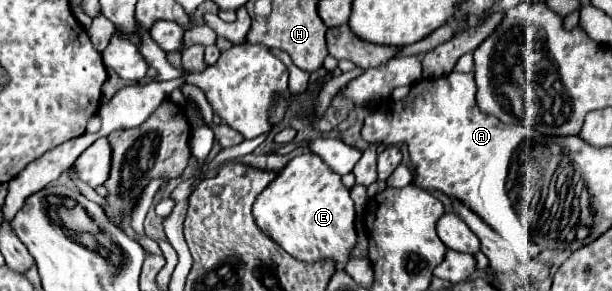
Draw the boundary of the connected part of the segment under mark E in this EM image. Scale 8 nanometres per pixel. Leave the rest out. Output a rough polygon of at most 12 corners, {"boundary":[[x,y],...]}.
{"boundary":[[295,156],[257,196],[257,226],[293,258],[357,244],[341,176]]}

